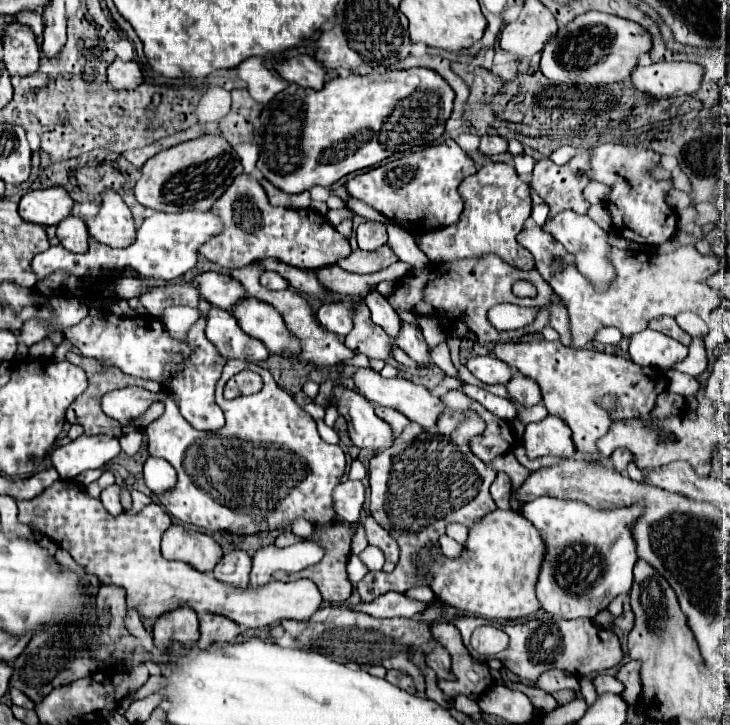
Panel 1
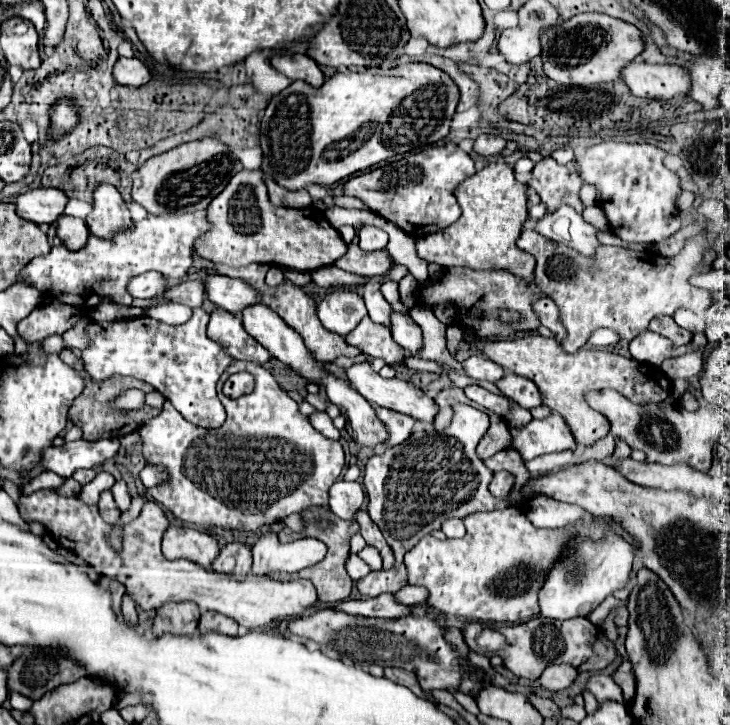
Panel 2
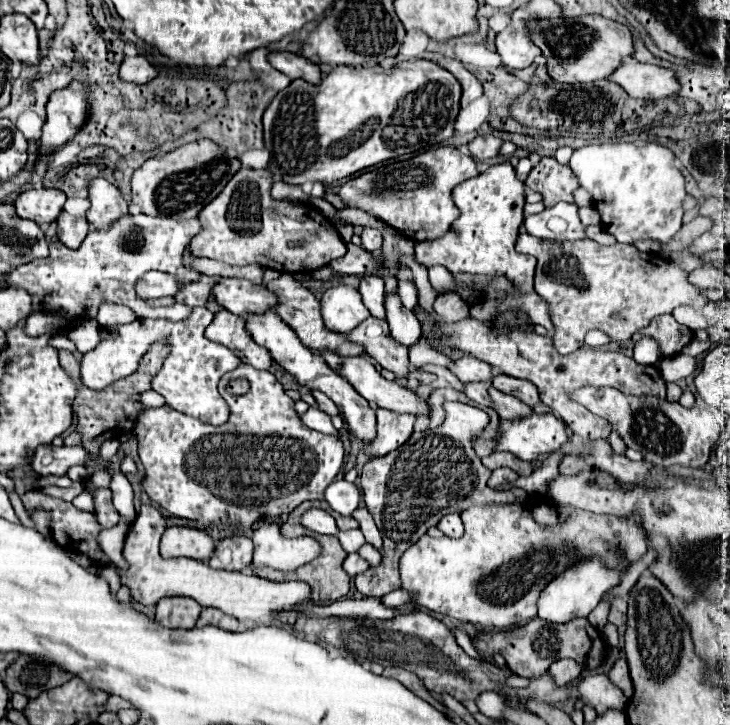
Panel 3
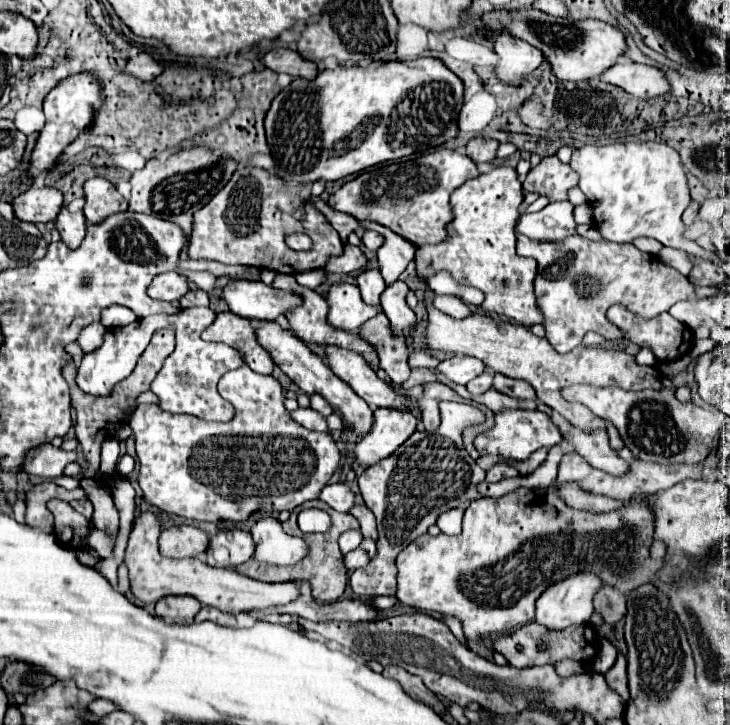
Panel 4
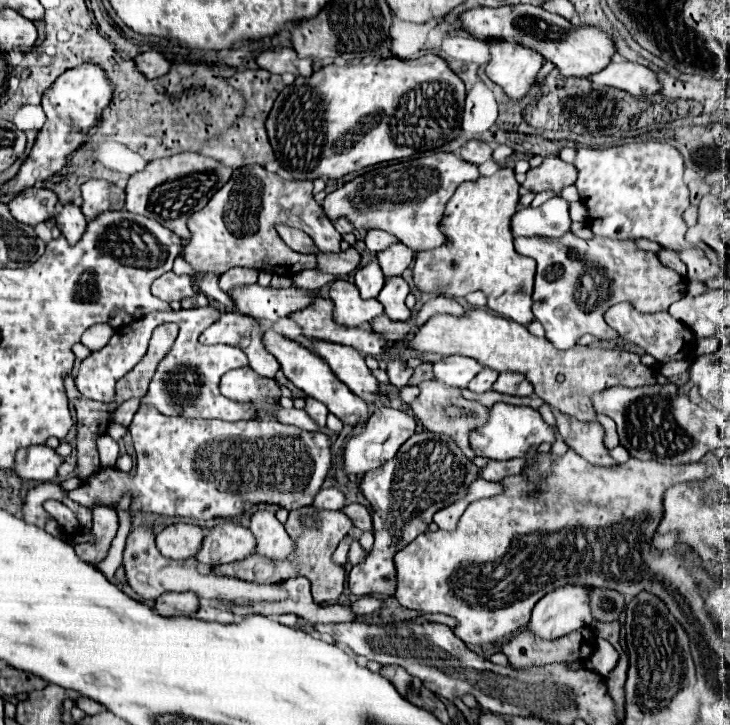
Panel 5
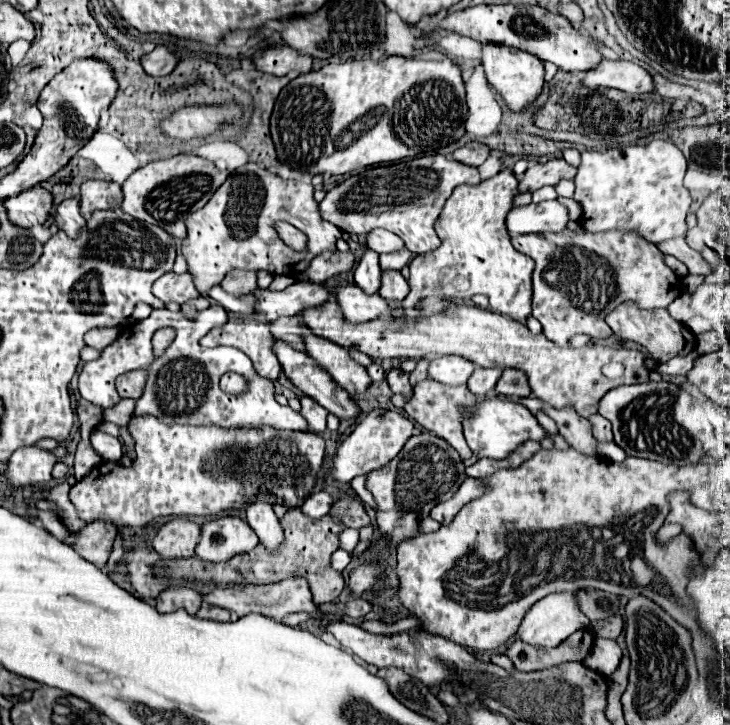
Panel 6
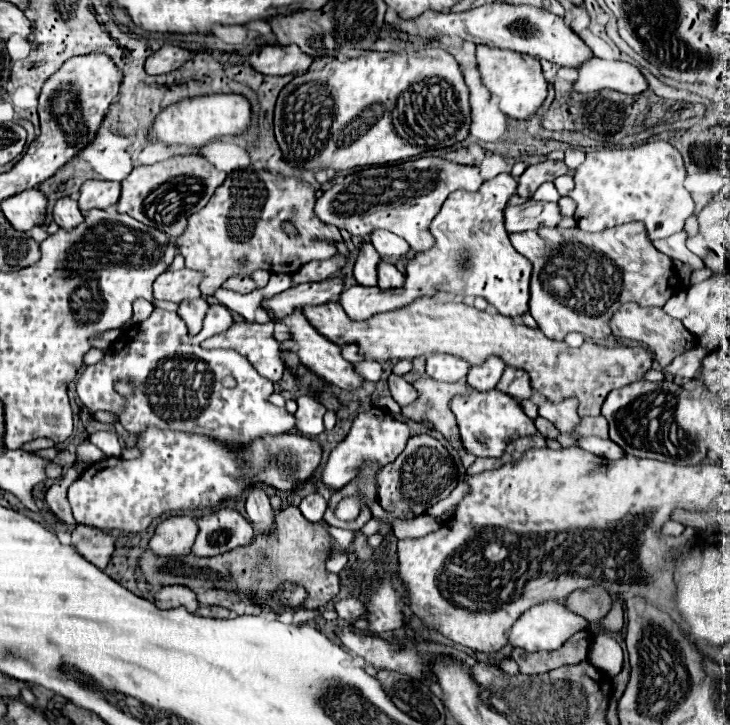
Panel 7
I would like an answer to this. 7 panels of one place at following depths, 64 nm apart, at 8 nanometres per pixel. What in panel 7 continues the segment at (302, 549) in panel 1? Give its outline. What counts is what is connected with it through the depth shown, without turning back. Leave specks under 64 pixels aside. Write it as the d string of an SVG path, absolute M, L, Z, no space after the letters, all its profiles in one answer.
M252 484L244 490L246 494L246 512L250 522L254 524L254 530L266 532L274 526L274 510L270 506L270 500L266 492L260 488L260 484Z

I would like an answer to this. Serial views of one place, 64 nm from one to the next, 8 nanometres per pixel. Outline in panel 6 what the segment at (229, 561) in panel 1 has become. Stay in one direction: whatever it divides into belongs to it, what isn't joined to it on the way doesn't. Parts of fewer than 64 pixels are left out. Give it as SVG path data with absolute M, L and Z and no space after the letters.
M222 516L202 524L196 556L208 562L224 562L258 544L254 530L238 516Z

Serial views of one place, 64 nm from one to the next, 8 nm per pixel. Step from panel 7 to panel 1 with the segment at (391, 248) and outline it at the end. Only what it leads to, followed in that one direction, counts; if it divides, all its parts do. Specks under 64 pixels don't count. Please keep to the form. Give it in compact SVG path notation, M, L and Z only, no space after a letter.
M364 222L356 228L358 248L360 250L376 250L388 242L388 234L382 222Z

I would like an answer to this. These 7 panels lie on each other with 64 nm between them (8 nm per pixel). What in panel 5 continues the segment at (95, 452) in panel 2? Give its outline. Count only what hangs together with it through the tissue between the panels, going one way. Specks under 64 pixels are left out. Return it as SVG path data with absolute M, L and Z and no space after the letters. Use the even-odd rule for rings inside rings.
M102 434L96 438L96 446L98 446L98 452L100 452L100 462L102 462L102 468L108 468L108 466L114 466L118 456L120 456L120 446L116 440L112 440L108 434ZM42 444L18 450L14 460L14 474L22 480L52 480L64 462L62 456Z

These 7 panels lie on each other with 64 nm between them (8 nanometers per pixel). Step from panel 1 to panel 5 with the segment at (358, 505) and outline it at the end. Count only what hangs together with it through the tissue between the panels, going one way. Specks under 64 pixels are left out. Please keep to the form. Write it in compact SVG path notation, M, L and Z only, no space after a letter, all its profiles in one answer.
M324 488L314 498L312 508L316 512L320 512L320 510L340 510L344 504L346 504L346 498L344 498L342 490L338 490L338 488Z

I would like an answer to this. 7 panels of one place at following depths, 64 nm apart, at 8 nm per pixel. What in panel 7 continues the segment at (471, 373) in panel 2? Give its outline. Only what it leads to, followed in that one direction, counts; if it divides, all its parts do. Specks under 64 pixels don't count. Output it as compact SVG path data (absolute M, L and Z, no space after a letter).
M434 354L426 362L426 374L438 382L462 382L466 380L468 370L470 364L466 360L450 354Z

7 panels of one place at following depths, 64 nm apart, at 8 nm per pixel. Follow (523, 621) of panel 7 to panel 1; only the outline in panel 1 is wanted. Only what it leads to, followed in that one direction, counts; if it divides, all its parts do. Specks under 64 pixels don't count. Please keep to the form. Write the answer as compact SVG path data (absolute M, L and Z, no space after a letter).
M540 496L522 506L522 514L542 530L546 558L536 584L542 610L562 618L594 618L600 610L632 586L632 568L638 560L630 524L642 514L640 506L620 510L592 510L578 500Z

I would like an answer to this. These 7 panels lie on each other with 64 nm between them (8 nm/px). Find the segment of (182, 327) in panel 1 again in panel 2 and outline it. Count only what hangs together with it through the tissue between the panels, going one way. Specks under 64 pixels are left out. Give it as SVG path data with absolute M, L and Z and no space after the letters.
M162 304L154 308L146 308L144 316L152 316L154 320L166 322L170 326L180 326L192 318L192 308L178 306L178 304Z

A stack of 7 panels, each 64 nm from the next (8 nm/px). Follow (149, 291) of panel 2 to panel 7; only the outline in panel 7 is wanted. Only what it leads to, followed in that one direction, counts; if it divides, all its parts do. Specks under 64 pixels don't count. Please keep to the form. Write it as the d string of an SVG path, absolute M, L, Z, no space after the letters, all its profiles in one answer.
M176 270L176 272L162 272L154 282L154 298L168 300L168 302L184 302L186 298L200 296L200 282L204 280L202 272L196 270Z

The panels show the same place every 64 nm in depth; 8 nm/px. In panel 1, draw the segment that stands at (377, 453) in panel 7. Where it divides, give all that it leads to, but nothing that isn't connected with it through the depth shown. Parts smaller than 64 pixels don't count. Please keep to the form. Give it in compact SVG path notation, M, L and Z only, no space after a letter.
M378 406L376 408L376 414L382 418L382 420L386 420L388 424L390 424L390 428L394 430L394 438L400 438L400 434L402 434L402 430L410 424L410 420L404 416L404 414L400 414L398 410L390 410L390 408L384 408L384 406Z

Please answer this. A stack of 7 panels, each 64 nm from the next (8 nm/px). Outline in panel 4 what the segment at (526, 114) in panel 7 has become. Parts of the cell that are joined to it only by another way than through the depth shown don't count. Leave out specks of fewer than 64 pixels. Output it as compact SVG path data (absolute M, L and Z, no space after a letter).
M508 34L494 36L494 52L500 58L494 66L494 74L510 86L520 86L526 76L544 62L544 56L538 48Z

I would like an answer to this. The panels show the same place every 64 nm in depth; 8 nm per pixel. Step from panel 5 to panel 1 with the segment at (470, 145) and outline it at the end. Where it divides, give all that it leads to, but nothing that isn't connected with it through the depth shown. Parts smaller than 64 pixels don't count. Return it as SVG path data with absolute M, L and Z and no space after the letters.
M482 136L478 150L482 154L504 154L508 148L508 140L502 136Z

